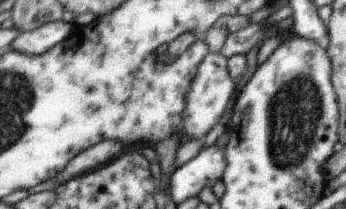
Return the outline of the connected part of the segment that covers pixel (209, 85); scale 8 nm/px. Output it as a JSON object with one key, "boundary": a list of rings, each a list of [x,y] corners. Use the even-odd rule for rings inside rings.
{"boundary":[[[208,53],[205,60],[198,65],[198,73],[194,75],[194,83],[190,85],[190,93],[186,93],[186,109],[182,111],[182,142],[202,139],[224,115],[233,86],[228,63],[228,58],[222,54]]]}

